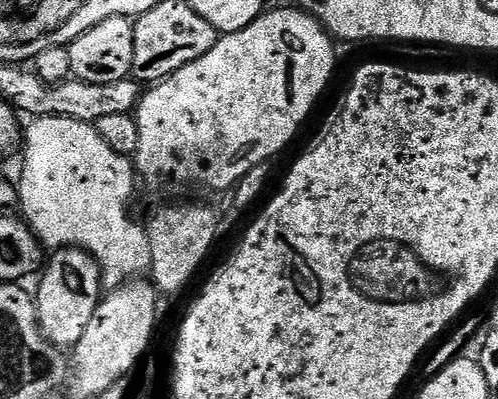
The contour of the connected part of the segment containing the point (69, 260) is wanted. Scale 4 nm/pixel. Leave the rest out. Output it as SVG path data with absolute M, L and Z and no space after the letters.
M66 246L56 249L50 256L53 257L44 261L40 273L41 285L35 291L37 322L42 336L49 343L57 349L69 350L82 338L87 324L103 299L101 268L82 248Z

